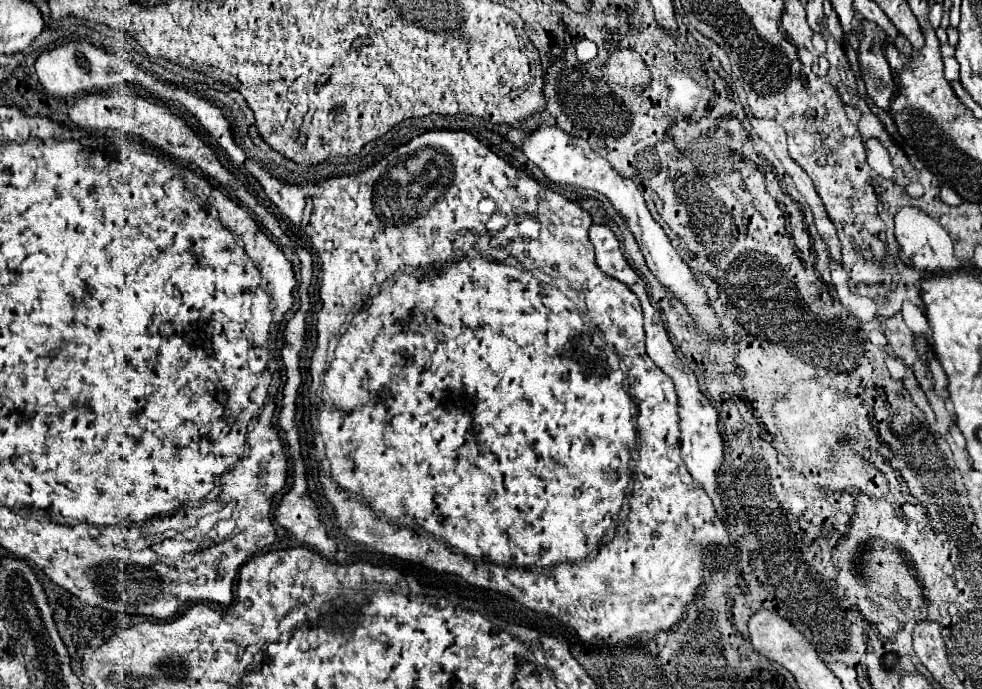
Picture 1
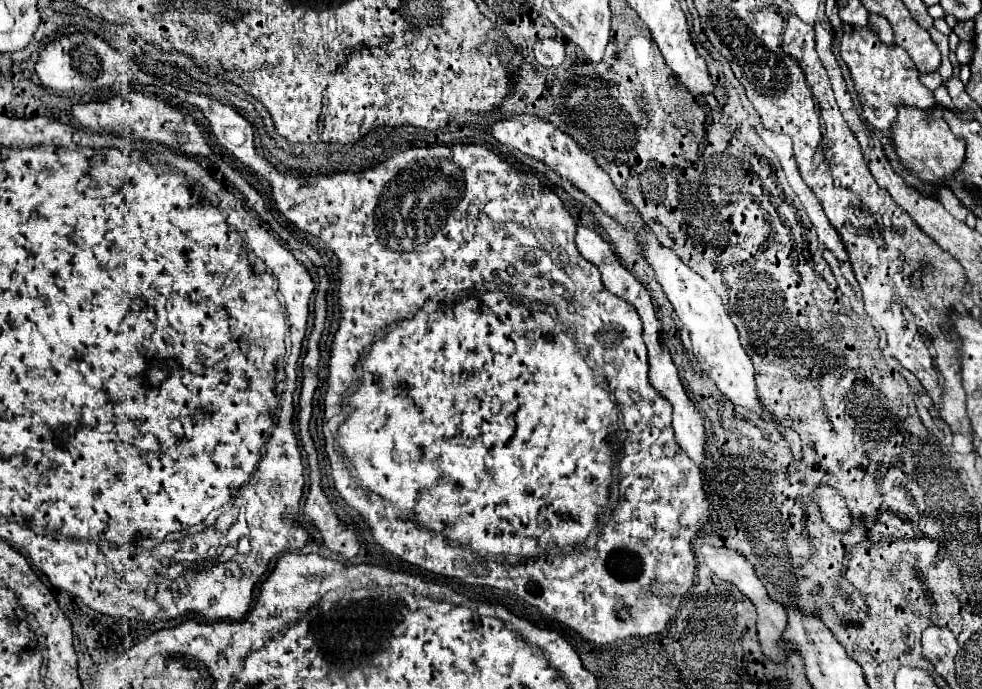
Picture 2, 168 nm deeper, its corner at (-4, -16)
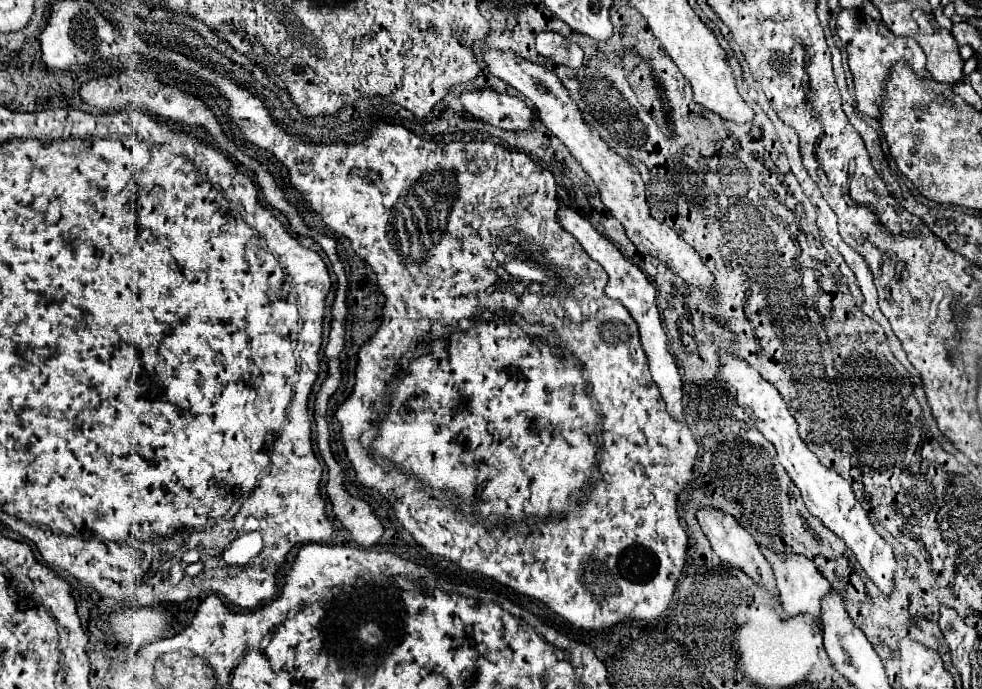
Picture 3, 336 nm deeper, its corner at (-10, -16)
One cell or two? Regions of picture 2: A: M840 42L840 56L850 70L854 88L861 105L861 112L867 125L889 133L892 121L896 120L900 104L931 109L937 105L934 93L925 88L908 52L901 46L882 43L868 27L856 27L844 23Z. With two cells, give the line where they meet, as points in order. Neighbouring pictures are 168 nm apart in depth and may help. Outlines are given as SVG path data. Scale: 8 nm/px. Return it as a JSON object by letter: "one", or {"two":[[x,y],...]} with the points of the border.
{"A":"one"}

